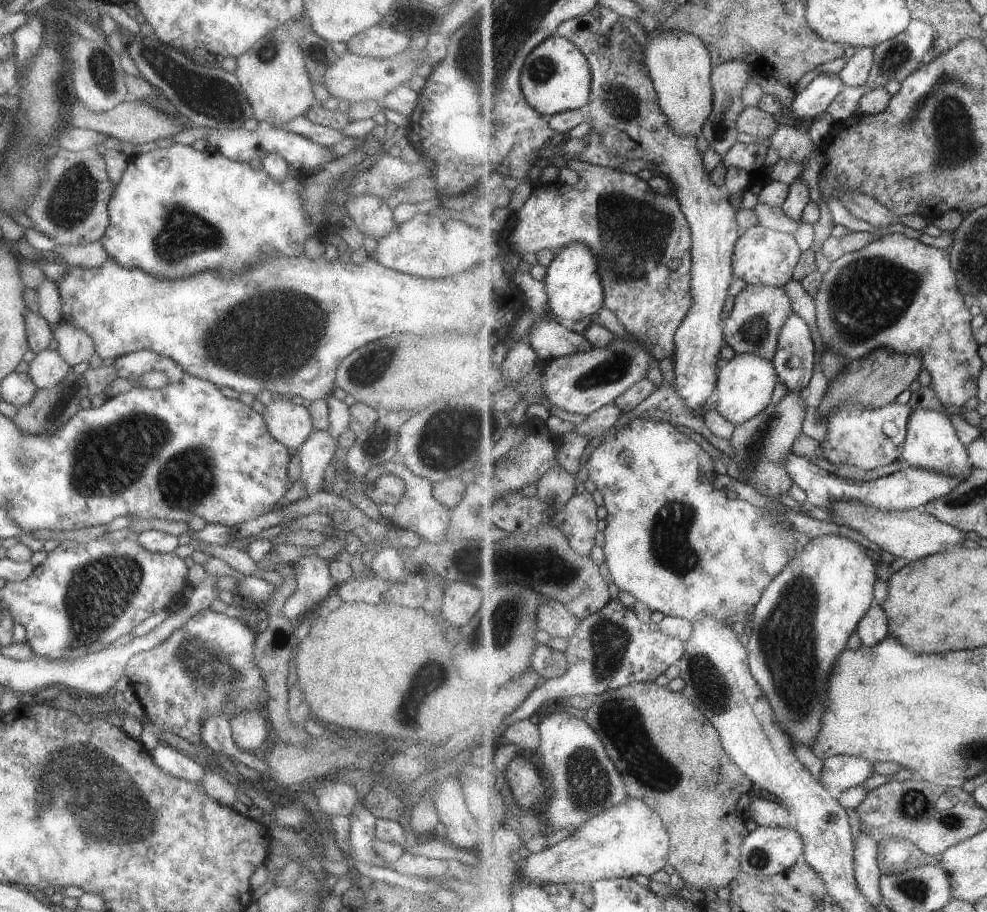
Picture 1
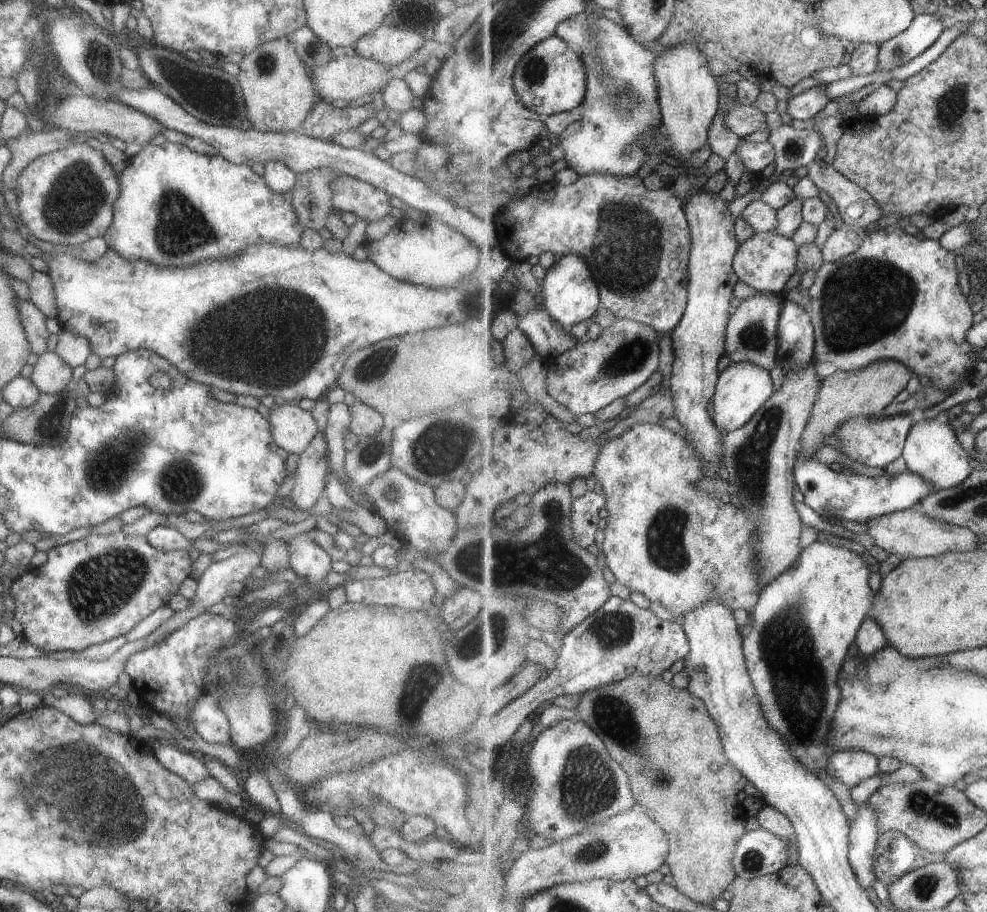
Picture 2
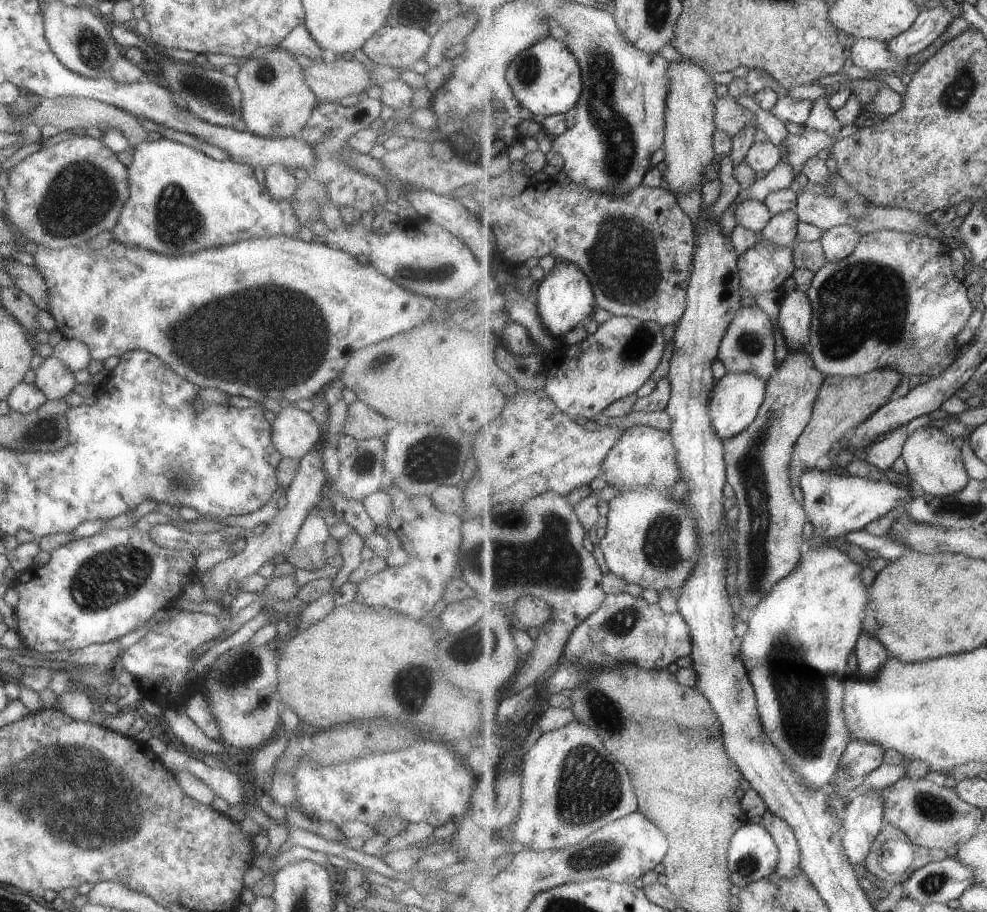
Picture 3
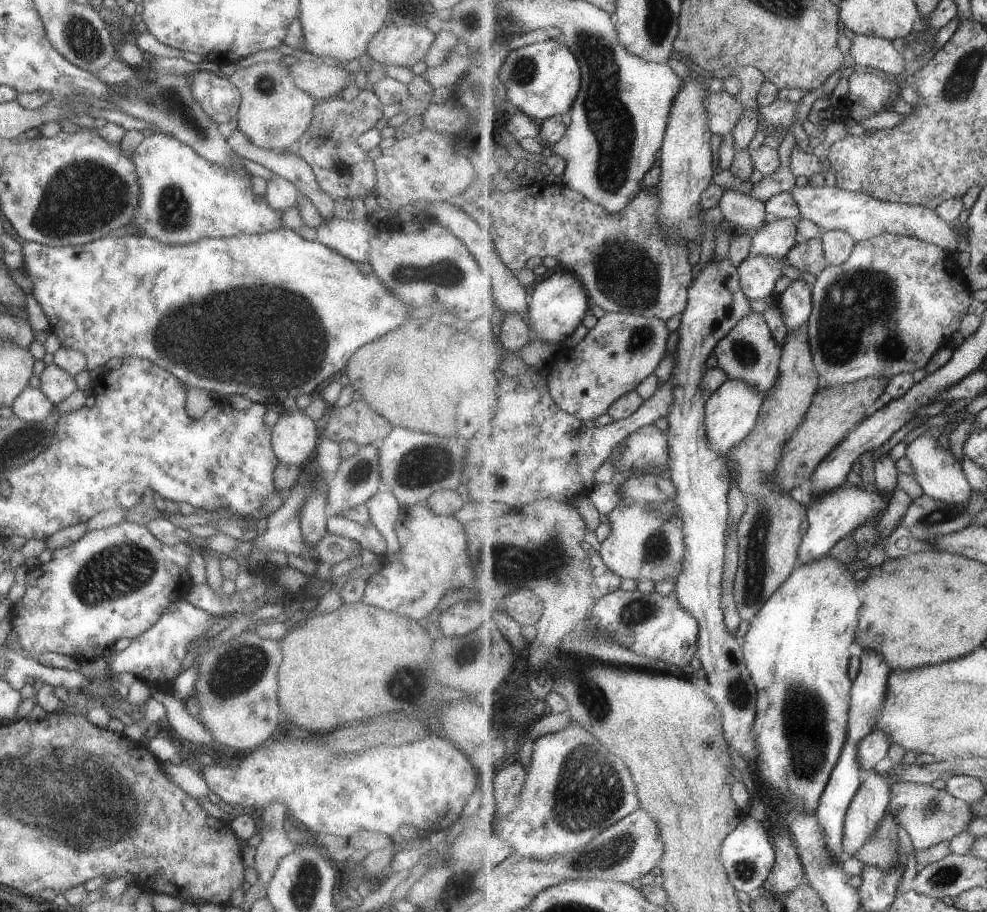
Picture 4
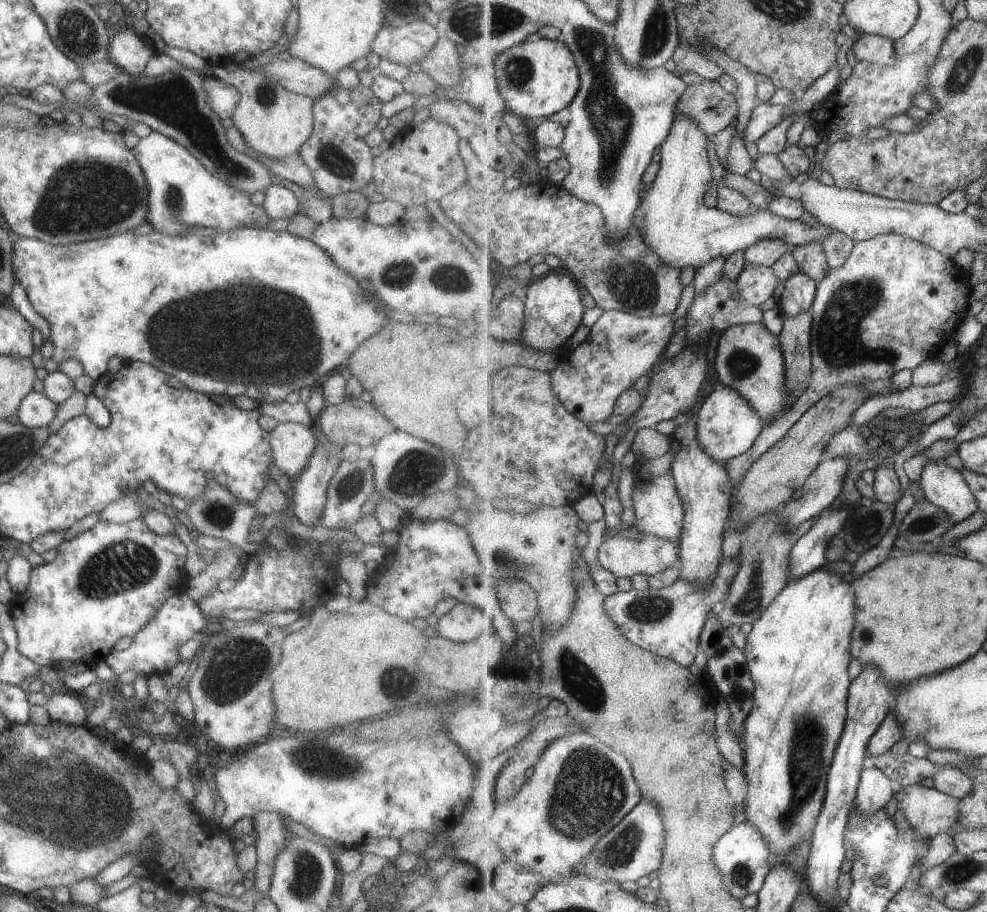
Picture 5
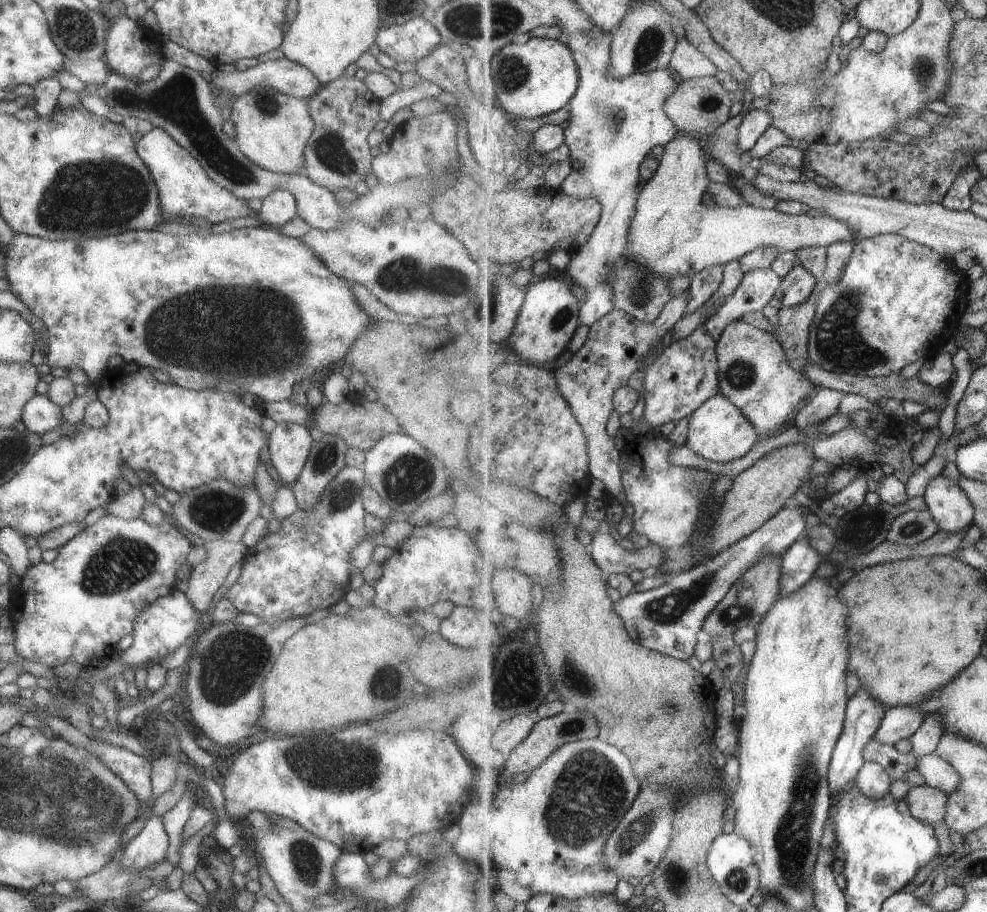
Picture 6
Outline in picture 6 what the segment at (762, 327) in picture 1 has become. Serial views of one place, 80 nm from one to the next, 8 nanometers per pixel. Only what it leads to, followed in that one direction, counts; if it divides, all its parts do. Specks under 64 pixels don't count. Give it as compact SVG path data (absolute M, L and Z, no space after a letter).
M743 319L734 320L727 326L716 342L716 351L720 392L737 403L755 423L761 440L774 436L781 427L795 421L801 402L820 390L790 365L777 336Z

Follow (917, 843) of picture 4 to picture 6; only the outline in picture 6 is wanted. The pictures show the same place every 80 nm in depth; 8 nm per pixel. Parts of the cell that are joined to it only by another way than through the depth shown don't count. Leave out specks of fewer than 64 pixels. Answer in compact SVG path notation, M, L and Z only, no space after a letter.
M928 784L910 786L905 799L909 806L908 813L915 818L933 826L945 821L950 800L946 792L930 787Z

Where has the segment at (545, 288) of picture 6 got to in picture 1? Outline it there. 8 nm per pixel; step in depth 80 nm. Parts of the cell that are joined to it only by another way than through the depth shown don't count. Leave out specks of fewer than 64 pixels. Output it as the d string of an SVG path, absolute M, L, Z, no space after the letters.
M583 243L566 246L565 249L555 253L543 281L549 297L550 312L564 323L597 315L606 301L598 260L593 251Z

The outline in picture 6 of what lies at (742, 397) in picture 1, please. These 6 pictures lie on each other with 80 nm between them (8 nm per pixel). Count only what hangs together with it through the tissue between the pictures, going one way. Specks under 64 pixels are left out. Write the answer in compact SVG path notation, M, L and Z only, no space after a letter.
M726 394L711 397L691 416L688 424L686 445L697 455L711 462L731 462L751 452L761 438L755 423Z

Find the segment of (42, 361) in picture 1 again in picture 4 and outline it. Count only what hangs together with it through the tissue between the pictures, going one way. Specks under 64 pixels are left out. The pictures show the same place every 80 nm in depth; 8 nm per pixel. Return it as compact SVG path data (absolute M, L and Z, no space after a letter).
M52 362L44 366L38 378L40 391L53 405L77 388L73 377Z

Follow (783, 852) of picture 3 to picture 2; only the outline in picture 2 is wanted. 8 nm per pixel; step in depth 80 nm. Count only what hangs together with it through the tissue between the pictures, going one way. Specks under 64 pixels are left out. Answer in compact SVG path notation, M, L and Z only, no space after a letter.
M765 805L756 818L761 827L765 827L773 831L777 836L781 835L783 840L786 840L790 846L790 862L789 865L798 862L799 849L798 838L795 827L786 814L778 811L773 805Z

